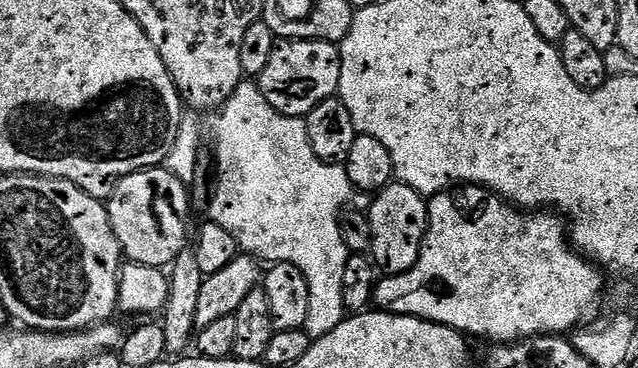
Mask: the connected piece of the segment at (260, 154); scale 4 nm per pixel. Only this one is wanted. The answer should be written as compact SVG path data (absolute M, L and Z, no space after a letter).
M243 81L213 118L218 183L210 202L209 221L220 224L224 232L231 234L243 255L266 264L287 262L300 268L310 289L308 320L304 329L311 339L328 336L328 332L339 326L348 314L344 308L344 264L348 264L352 255L342 239L341 217L356 191L352 180L348 180L345 165L320 160L316 152L312 152L312 144L308 144L305 121L276 112L253 81Z

